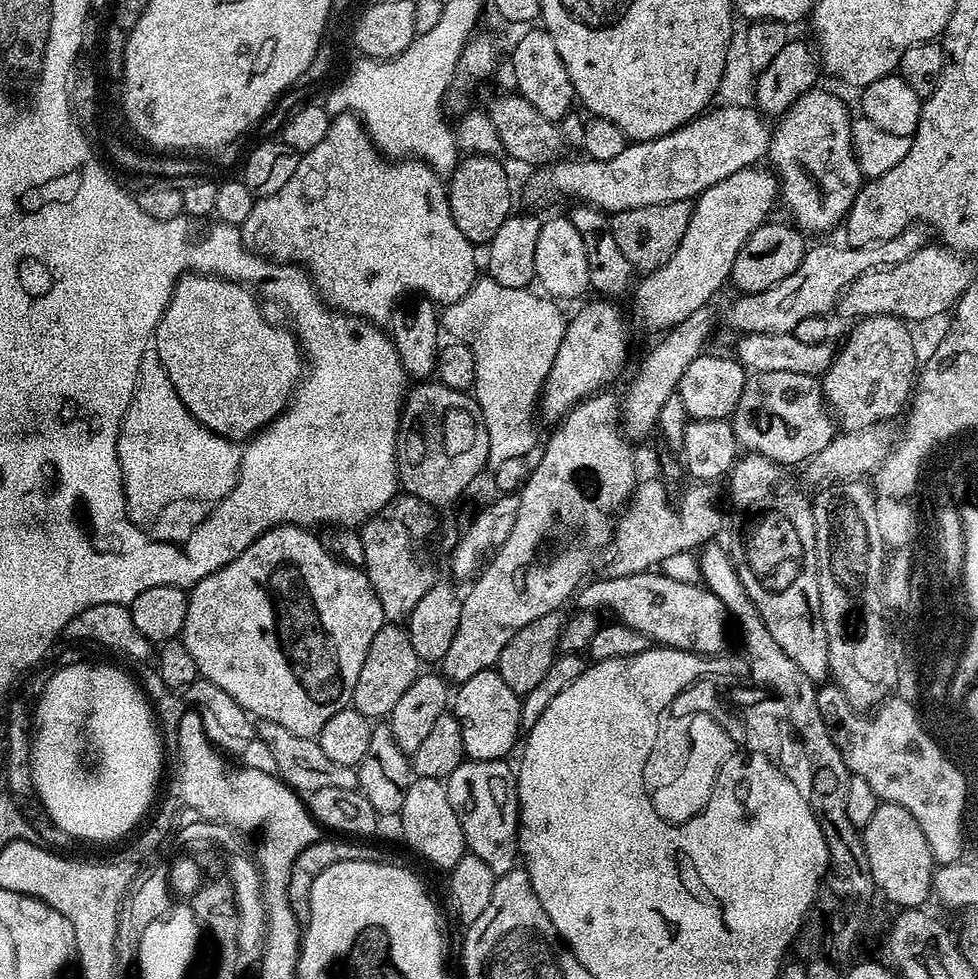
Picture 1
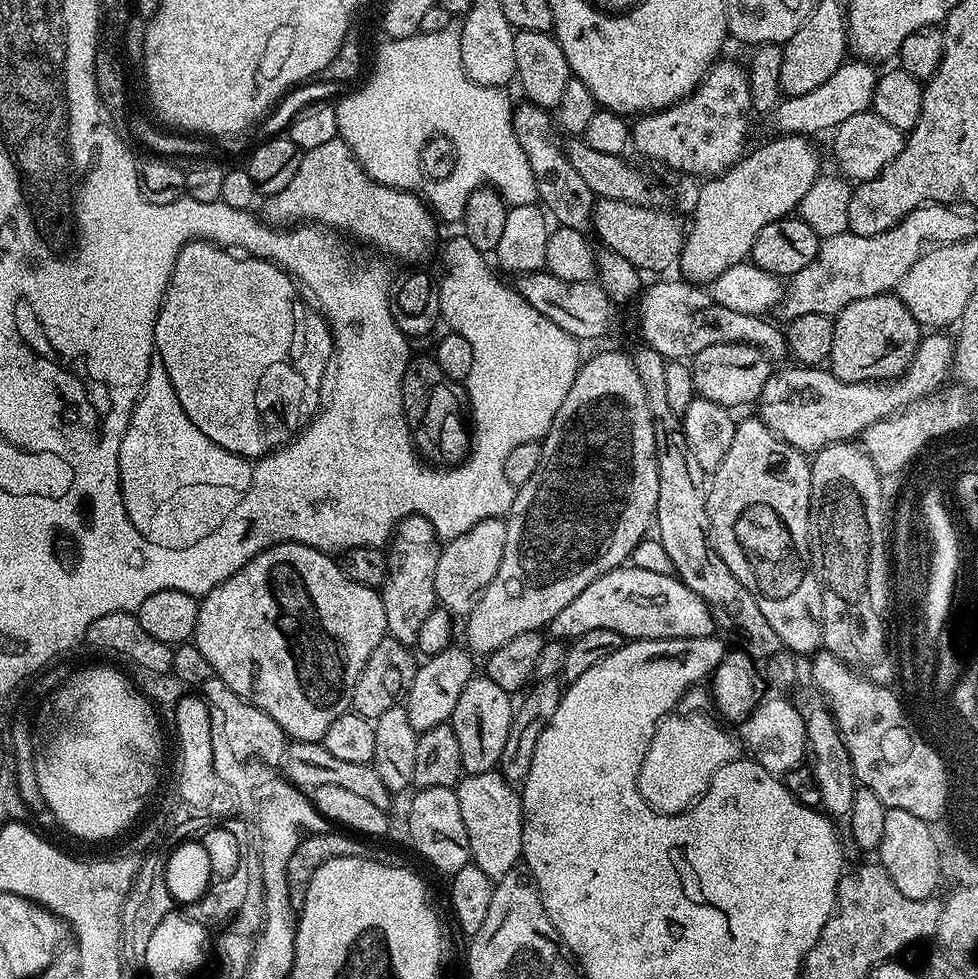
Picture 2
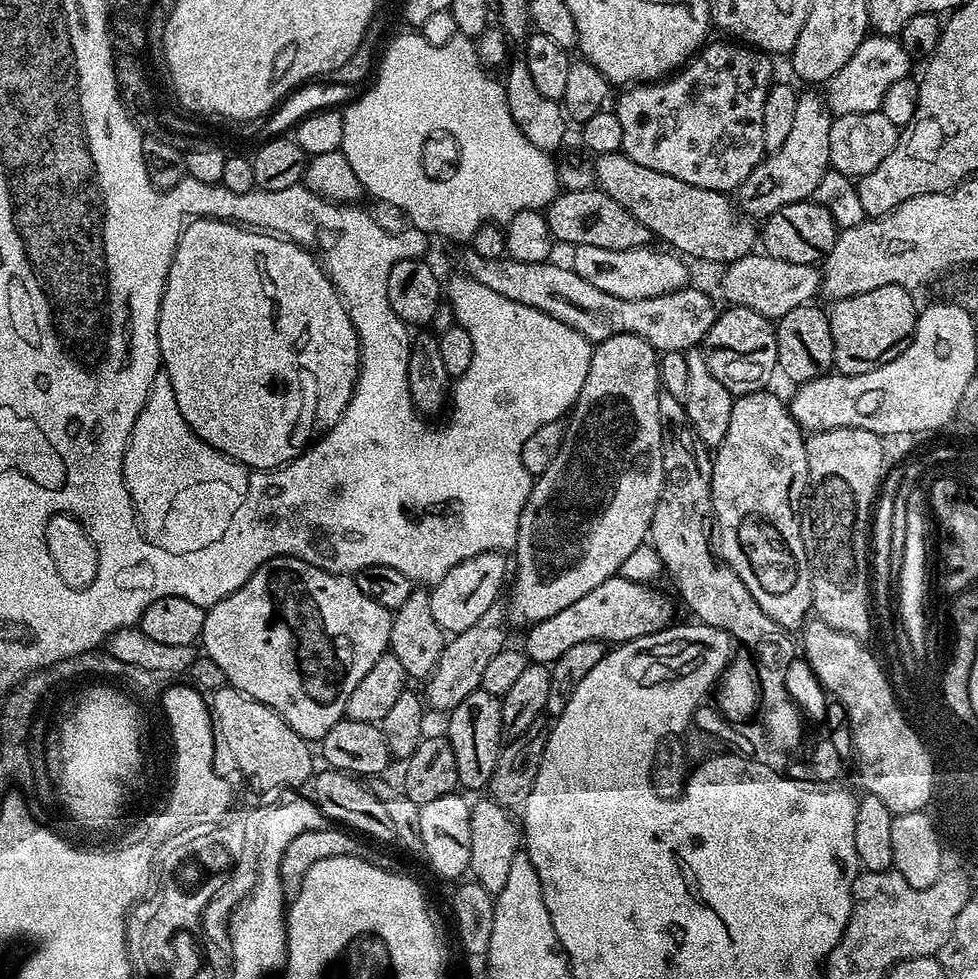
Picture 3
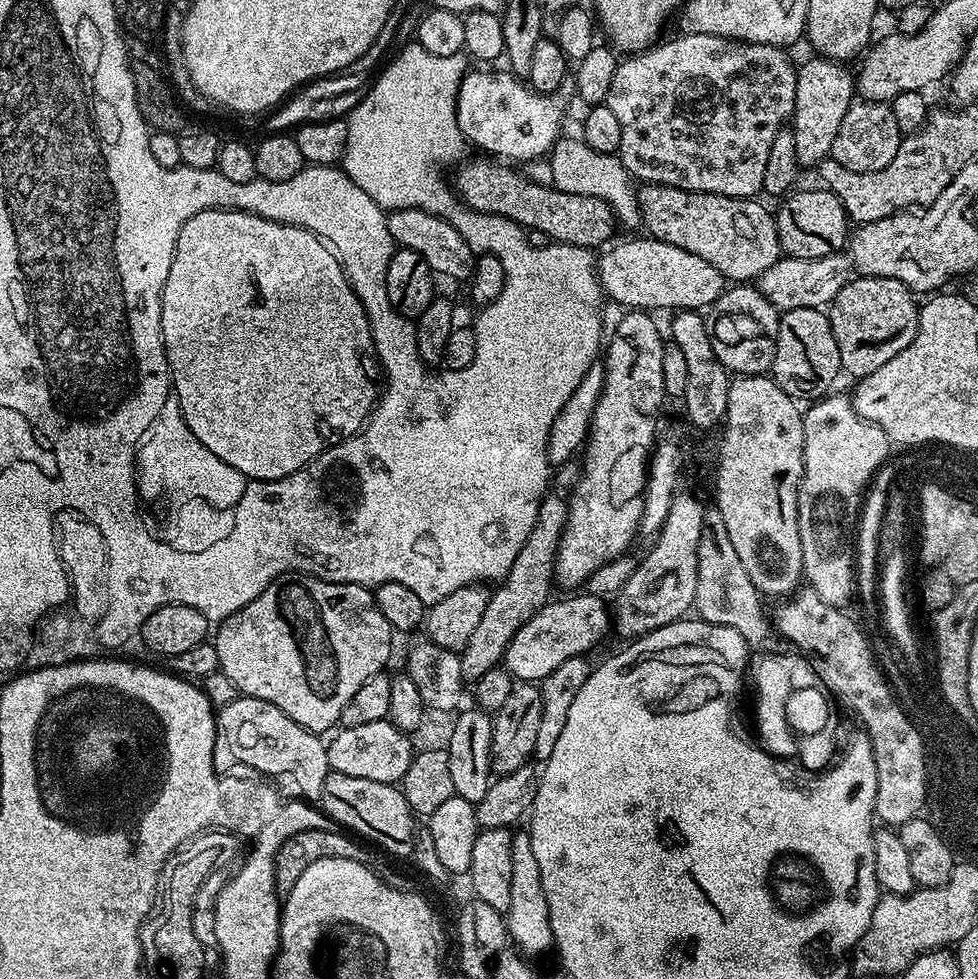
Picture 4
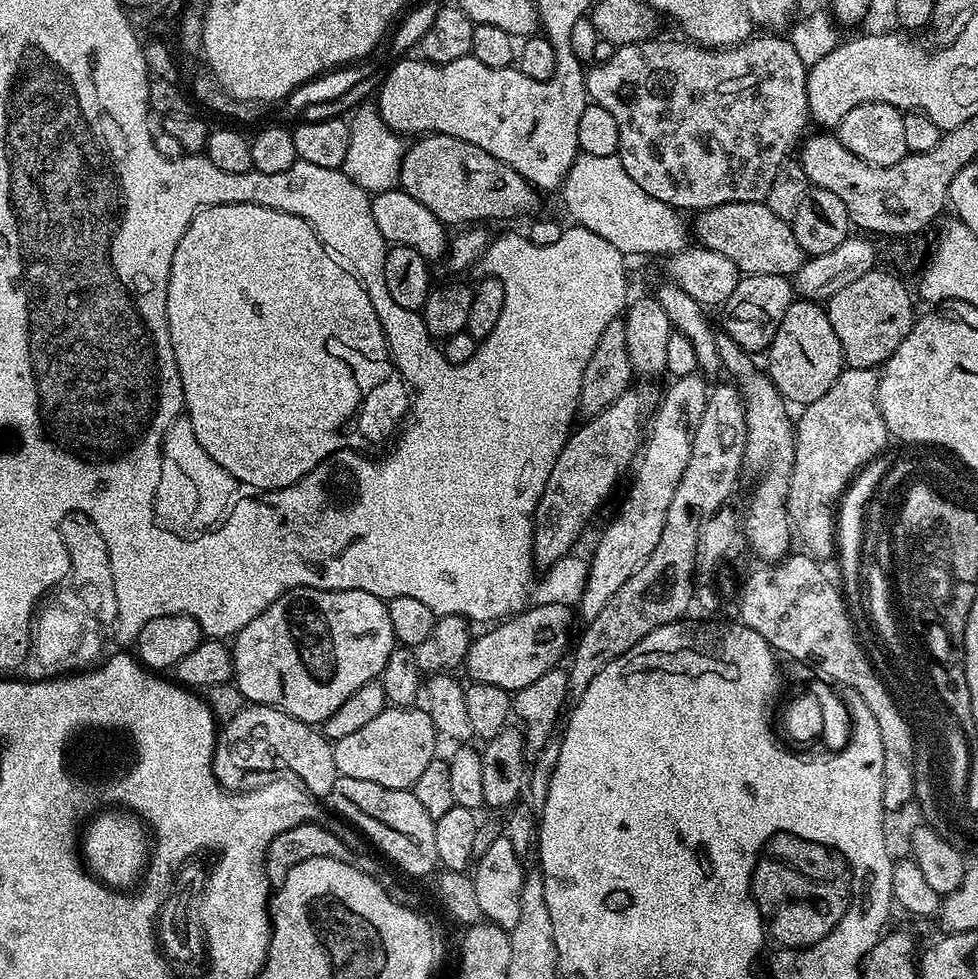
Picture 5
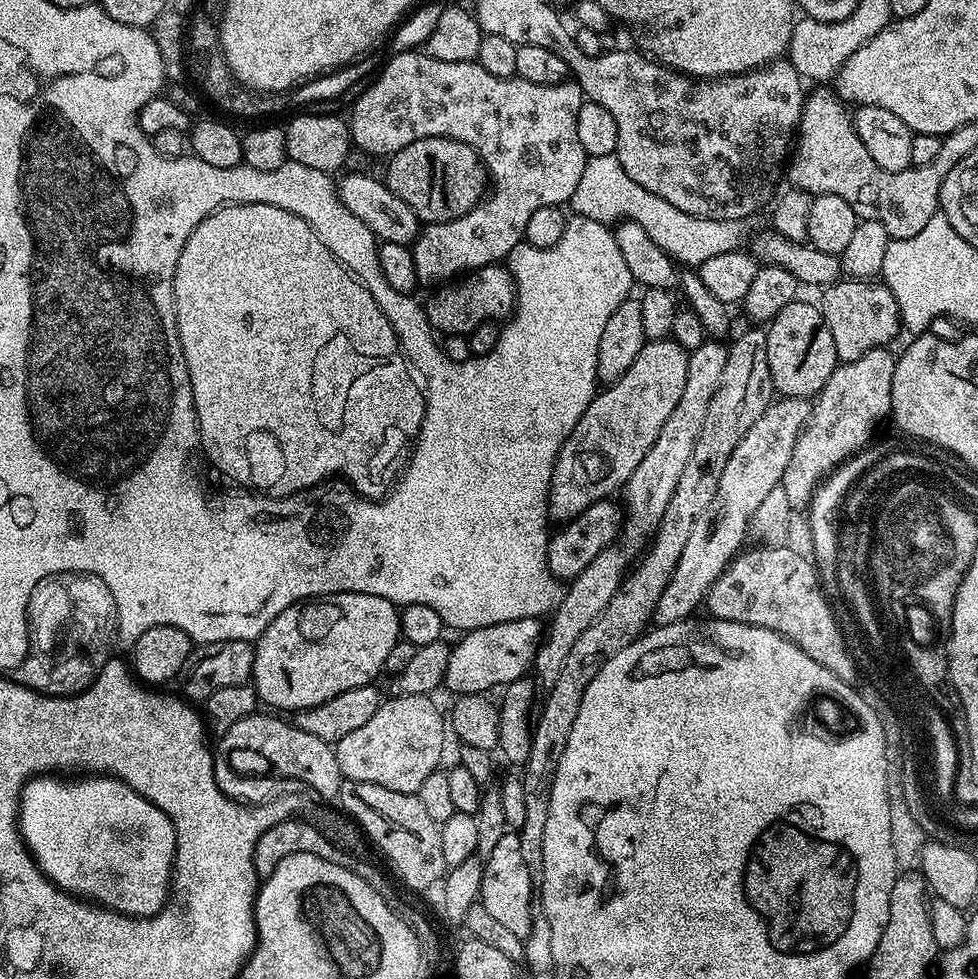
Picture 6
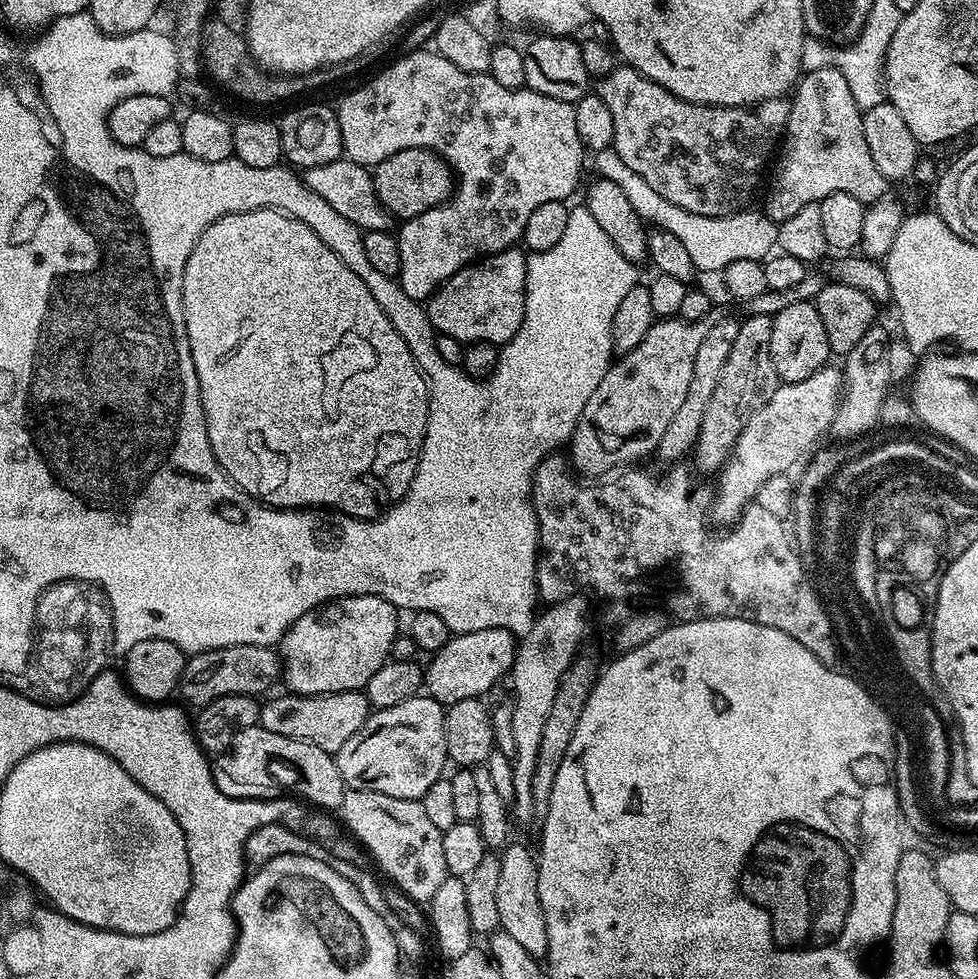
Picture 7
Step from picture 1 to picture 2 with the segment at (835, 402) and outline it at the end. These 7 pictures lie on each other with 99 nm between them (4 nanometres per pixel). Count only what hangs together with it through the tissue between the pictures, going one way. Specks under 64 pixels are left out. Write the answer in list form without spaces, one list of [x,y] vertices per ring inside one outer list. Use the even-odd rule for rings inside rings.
[[[895,294],[858,298],[858,302],[850,302],[850,306],[836,313],[832,325],[834,338],[828,355],[830,371],[851,384],[887,382],[903,376],[912,365],[922,339],[921,324]]]

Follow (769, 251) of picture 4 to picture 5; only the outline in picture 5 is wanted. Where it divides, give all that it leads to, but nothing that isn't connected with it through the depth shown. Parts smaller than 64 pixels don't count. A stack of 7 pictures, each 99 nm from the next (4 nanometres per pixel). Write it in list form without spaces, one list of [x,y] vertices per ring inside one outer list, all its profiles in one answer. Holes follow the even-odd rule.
[[[730,202],[697,211],[695,216],[696,221],[690,224],[695,239],[697,236],[700,239],[697,241],[703,247],[730,258],[741,274],[774,274],[792,278],[805,262],[806,253],[802,246],[798,246],[798,238],[794,238],[791,223],[778,218],[778,214],[774,214],[767,203]]]

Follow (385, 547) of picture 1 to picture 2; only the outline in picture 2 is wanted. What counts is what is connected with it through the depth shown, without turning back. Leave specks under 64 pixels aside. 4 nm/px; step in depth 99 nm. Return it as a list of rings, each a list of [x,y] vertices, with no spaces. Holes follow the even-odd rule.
[[[410,515],[401,520],[396,532],[398,537],[391,541],[392,550],[389,549],[388,552],[388,577],[380,593],[386,613],[387,635],[408,647],[413,647],[419,636],[420,626],[438,604],[434,577],[442,546],[433,524],[421,515]]]

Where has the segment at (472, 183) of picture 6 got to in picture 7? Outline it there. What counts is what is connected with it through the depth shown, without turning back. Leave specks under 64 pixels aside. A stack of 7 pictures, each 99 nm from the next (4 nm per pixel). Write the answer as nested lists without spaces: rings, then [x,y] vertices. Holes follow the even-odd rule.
[[[425,148],[398,150],[375,165],[372,185],[376,196],[397,221],[403,222],[444,203],[454,191],[452,168],[437,152]]]

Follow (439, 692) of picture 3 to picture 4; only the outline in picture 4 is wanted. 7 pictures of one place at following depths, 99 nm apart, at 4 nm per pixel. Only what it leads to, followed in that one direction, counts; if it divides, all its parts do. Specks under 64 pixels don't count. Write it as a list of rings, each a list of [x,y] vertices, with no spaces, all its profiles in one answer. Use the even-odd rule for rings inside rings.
[[[545,495],[538,518],[532,523],[522,550],[518,550],[514,558],[514,566],[510,566],[504,579],[491,589],[486,602],[486,614],[482,614],[482,622],[478,622],[474,634],[470,634],[470,642],[466,642],[464,651],[459,653],[461,674],[465,681],[475,682],[482,678],[482,674],[486,674],[486,670],[497,667],[503,661],[510,638],[514,638],[523,624],[530,622],[530,618],[534,618],[534,614],[538,614],[538,610],[542,610],[542,606],[549,603],[553,595],[556,551],[560,549],[560,539],[568,521],[568,501],[563,495],[552,495]]]

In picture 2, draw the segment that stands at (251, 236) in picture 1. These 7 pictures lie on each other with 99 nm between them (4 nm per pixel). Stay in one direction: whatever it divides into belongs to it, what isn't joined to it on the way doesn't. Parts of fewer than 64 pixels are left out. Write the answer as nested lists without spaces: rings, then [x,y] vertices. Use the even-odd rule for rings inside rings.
[[[339,138],[304,152],[294,178],[290,178],[290,186],[263,202],[263,219],[273,226],[311,222],[340,234],[349,232],[354,239],[365,240],[378,251],[389,252],[400,260],[424,260],[438,244],[438,220],[432,209],[413,192],[403,192],[369,178],[350,146]]]

